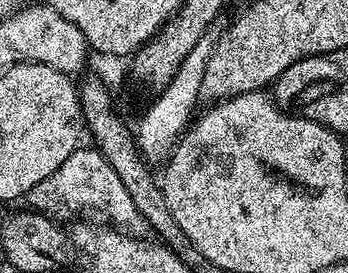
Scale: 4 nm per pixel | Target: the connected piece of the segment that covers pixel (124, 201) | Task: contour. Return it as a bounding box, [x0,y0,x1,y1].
[33,148,140,228]

